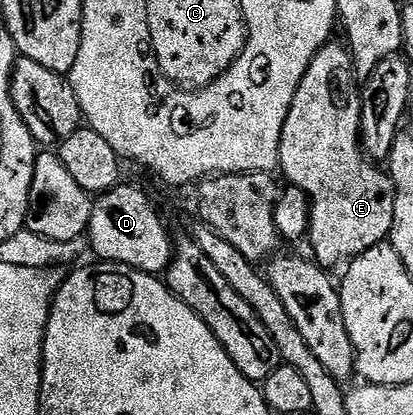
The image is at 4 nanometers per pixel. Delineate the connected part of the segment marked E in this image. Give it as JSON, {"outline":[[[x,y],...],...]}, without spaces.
{"outline":[[[337,40],[326,42],[325,47],[311,60],[311,64],[307,68],[307,72],[295,92],[295,100],[287,112],[287,120],[283,124],[281,156],[279,159],[280,173],[285,173],[286,179],[284,181],[288,185],[303,188],[305,193],[309,195],[311,220],[309,221],[307,242],[313,245],[314,255],[312,254],[312,257],[315,259],[317,265],[326,268],[334,268],[333,266],[337,265],[340,267],[342,265],[341,258],[345,258],[344,260],[358,258],[360,254],[367,252],[367,248],[375,248],[380,242],[386,241],[393,227],[393,221],[395,220],[395,200],[397,199],[397,193],[393,187],[392,180],[389,179],[388,173],[380,165],[368,161],[365,157],[365,151],[361,148],[361,86],[359,85],[359,75],[353,68],[353,60],[348,45],[342,44],[341,42],[340,44],[337,43]]]}

